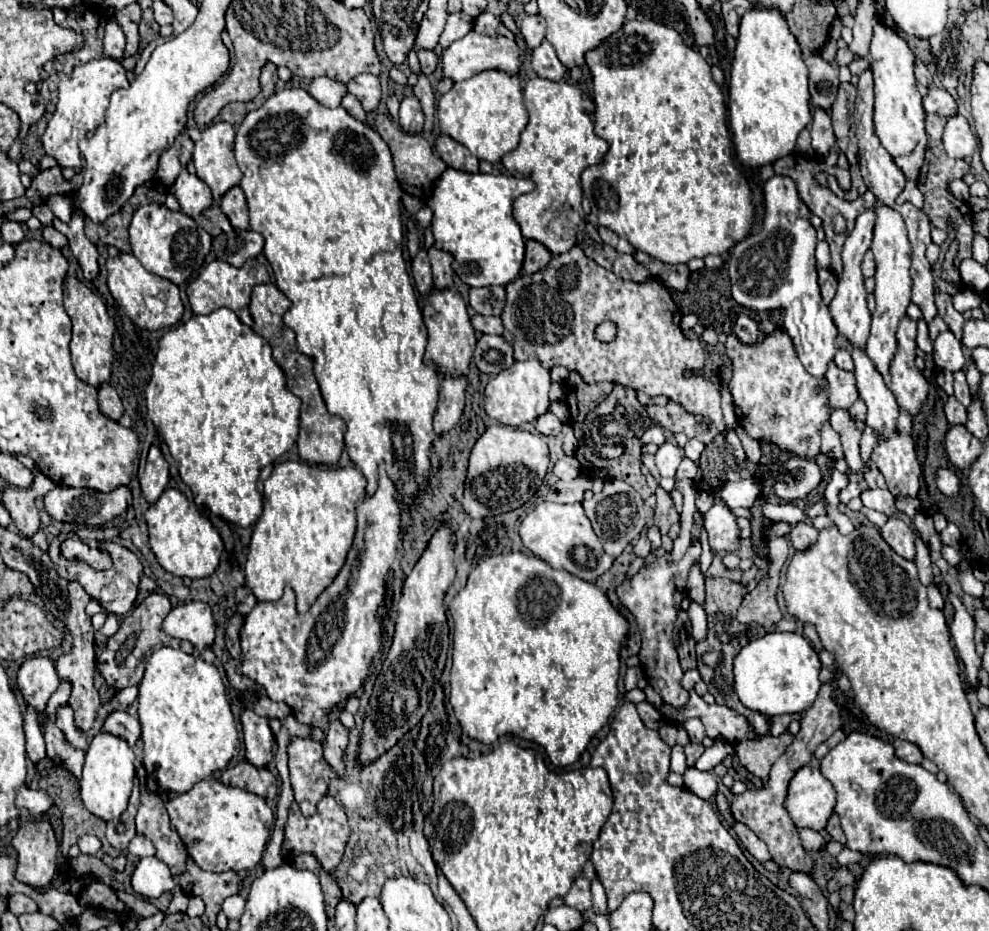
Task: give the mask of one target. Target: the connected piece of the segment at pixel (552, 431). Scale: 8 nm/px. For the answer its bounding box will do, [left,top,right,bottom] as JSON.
[535,412,563,436]

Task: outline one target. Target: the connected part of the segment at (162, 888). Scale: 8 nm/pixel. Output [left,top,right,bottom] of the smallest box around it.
[131,856,177,898]

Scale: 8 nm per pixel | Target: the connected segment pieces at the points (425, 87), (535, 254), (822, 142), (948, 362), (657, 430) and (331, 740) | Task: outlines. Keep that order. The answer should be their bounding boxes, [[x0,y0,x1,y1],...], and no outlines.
[[413,72,435,132],[523,240,553,274],[811,110,835,154],[933,332,965,372],[641,426,665,446],[323,720,347,776]]

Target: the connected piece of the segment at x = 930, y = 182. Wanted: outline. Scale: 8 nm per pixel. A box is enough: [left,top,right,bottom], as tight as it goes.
[919,114,973,268]

